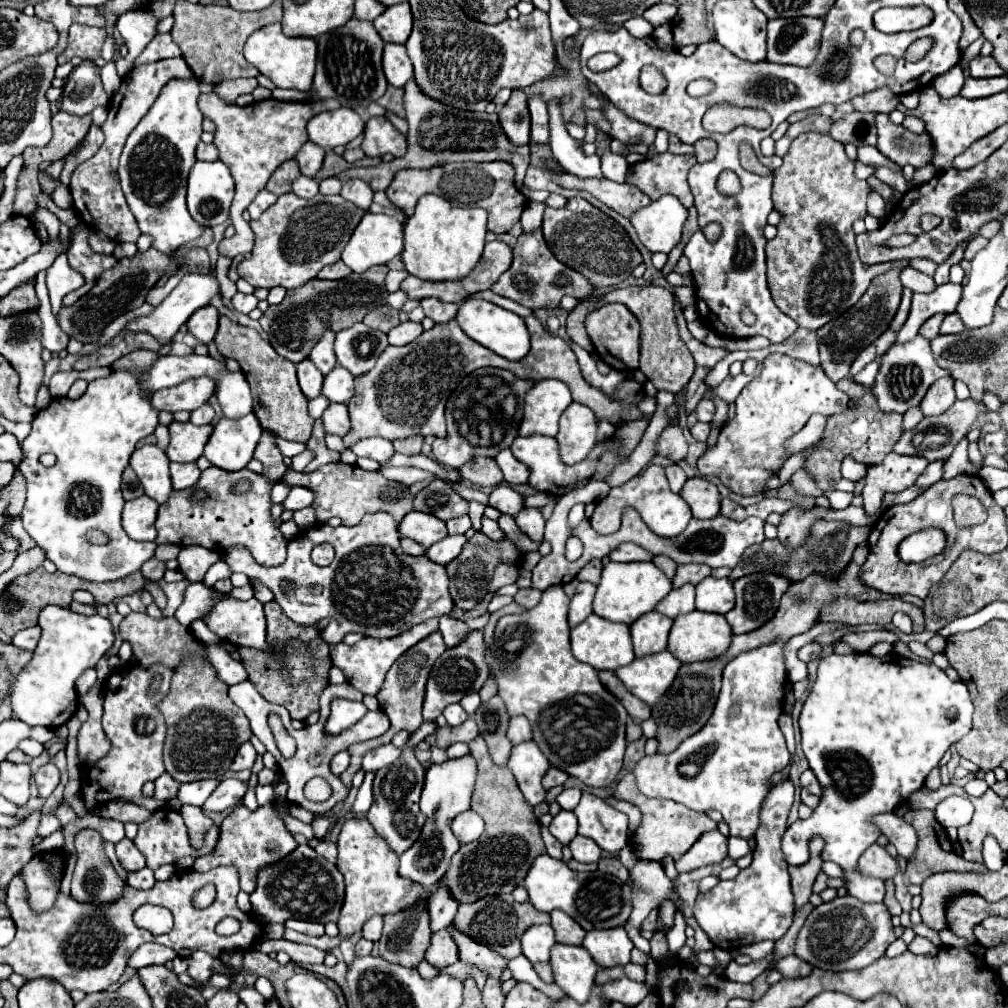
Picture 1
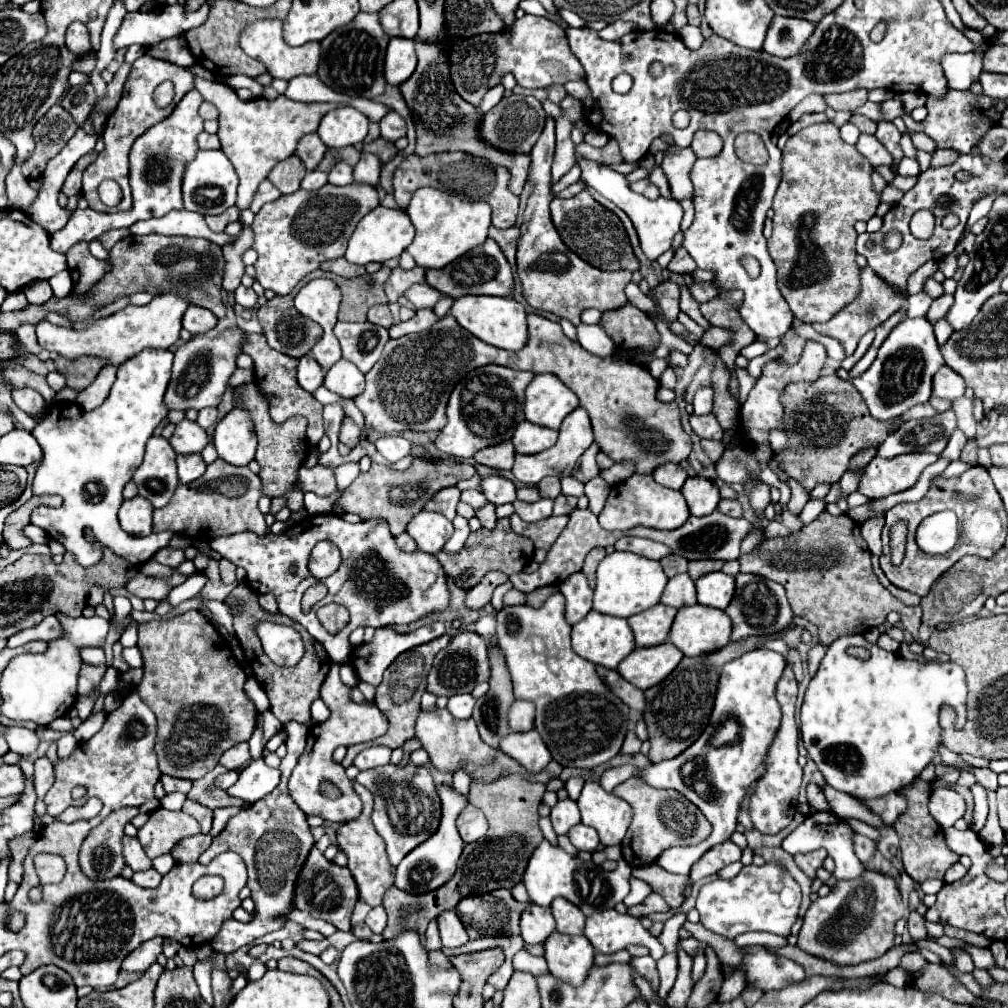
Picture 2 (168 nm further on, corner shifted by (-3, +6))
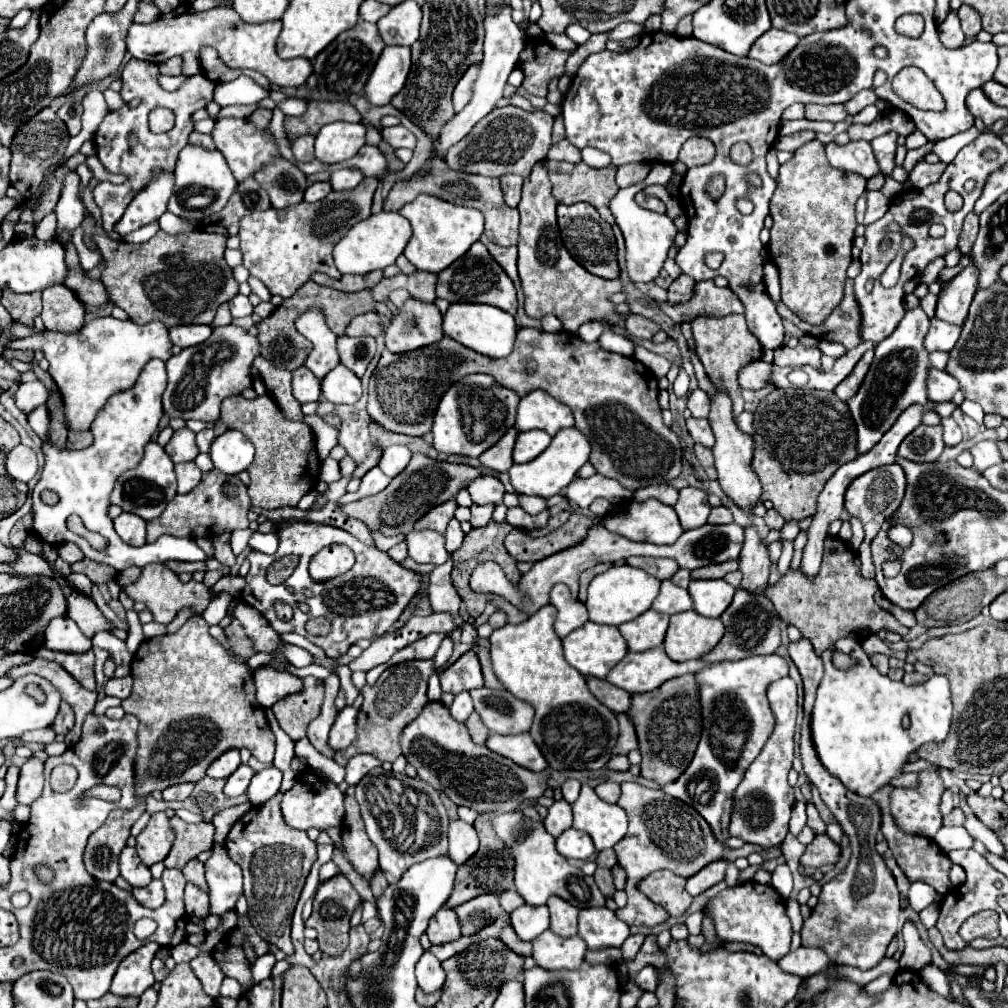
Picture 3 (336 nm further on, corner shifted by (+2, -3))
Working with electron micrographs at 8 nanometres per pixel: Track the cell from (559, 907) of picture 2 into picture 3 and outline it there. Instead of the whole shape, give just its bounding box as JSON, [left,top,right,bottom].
[548,896,578,936]

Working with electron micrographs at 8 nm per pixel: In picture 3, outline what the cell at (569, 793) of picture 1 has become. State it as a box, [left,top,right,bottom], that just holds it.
[562,780,580,804]

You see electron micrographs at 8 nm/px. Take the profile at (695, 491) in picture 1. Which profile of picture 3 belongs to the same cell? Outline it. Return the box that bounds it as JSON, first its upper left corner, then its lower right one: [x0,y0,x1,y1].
[674,486,712,530]

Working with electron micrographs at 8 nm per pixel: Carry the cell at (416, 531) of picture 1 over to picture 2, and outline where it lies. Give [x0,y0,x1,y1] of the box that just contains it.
[407,509,453,553]

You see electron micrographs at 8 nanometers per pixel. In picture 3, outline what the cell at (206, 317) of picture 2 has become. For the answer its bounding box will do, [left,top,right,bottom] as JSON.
[170,326,212,348]

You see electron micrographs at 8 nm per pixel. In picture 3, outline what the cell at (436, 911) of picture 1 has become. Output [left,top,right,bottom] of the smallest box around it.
[416,950,446,994]

